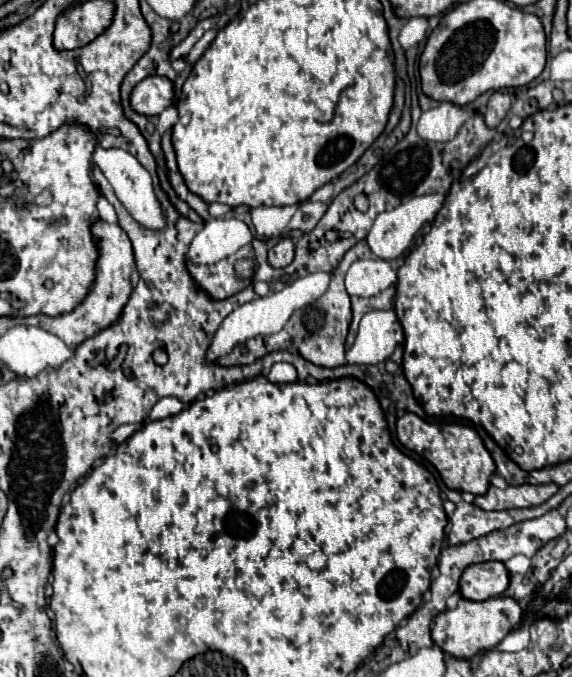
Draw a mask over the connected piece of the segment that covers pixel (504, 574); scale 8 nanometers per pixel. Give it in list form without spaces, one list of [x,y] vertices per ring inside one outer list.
[[[501,562],[471,564],[459,580],[459,594],[467,600],[487,600],[501,596],[509,586],[509,572]]]

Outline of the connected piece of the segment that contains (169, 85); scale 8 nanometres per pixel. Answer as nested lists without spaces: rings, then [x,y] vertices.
[[[147,76],[141,80],[133,94],[131,94],[131,106],[145,116],[157,116],[167,106],[171,106],[175,96],[175,86],[169,78],[163,76]]]

